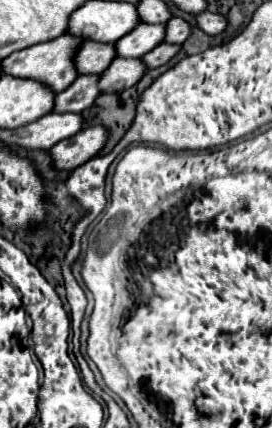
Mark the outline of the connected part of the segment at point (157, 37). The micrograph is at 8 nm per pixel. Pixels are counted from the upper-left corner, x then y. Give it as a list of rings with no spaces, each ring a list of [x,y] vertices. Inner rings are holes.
[[[137,24],[129,36],[121,36],[117,40],[117,56],[119,58],[139,58],[157,44],[163,42],[165,24]]]

